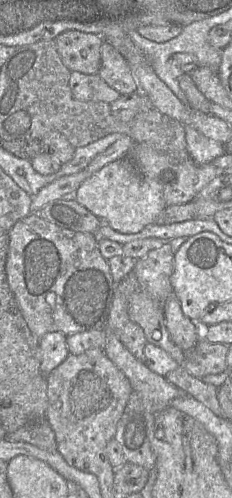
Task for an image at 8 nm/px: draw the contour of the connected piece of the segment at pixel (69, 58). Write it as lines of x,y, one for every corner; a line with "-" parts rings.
68,30
55,39
63,64
71,72
87,75
99,73
104,39
78,30

